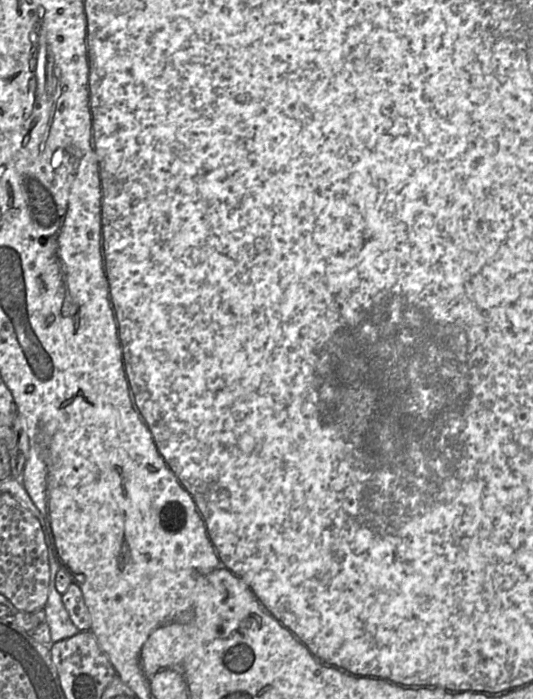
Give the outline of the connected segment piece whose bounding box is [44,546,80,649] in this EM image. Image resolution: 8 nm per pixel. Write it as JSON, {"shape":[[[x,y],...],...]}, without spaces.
{"shape":[[[48,546],[48,563],[49,563],[49,594],[44,606],[45,622],[50,628],[50,643],[46,646],[50,649],[51,646],[65,638],[69,638],[79,633],[80,630],[71,621],[67,610],[62,602],[62,595],[57,591],[55,586],[55,577],[60,569],[56,562],[53,553]]]}

